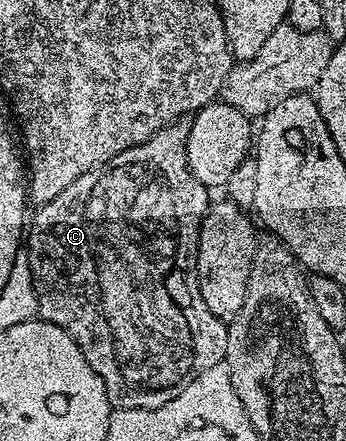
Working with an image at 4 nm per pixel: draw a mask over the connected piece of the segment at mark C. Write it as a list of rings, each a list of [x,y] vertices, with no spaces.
[[[179,116],[176,120],[157,129],[143,144],[126,148],[118,152],[108,164],[87,172],[77,178],[74,184],[61,194],[57,194],[47,204],[40,204],[34,209],[35,221],[30,221],[29,235],[25,240],[25,255],[35,283],[35,296],[39,300],[38,315],[50,324],[56,324],[66,330],[77,342],[81,354],[85,354],[85,362],[93,366],[93,370],[105,382],[107,397],[111,399],[112,409],[117,408],[160,408],[165,406],[179,393],[178,385],[193,382],[205,370],[219,368],[227,358],[228,325],[205,306],[205,298],[201,298],[199,275],[197,274],[197,254],[199,253],[199,228],[203,225],[203,217],[209,207],[209,190],[189,170],[187,161],[187,139],[191,129],[191,116]]]

